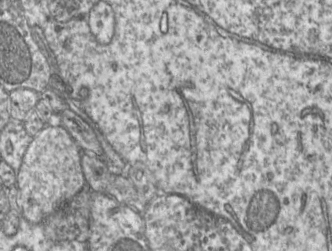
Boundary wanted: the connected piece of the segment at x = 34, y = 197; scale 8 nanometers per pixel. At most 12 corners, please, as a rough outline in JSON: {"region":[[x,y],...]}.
{"region":[[56,121],[16,173],[21,215],[42,224],[86,186],[81,152]]}

